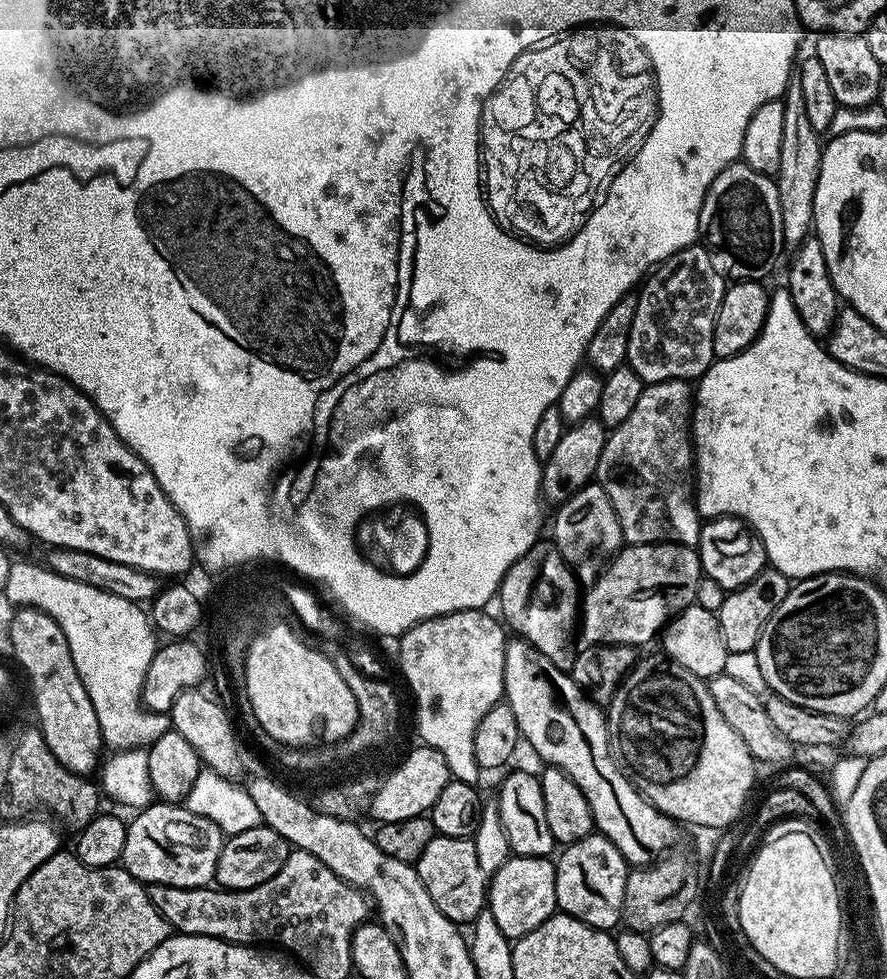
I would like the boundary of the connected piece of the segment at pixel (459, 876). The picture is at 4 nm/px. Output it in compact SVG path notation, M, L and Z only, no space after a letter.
M438 834L430 842L430 846L422 850L414 867L438 910L457 926L471 925L486 909L490 876L484 873L478 864L475 842L472 838L450 838Z

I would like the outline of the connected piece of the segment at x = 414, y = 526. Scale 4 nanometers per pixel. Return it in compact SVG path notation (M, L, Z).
M414 497L383 502L373 500L356 515L350 529L350 545L358 559L364 560L372 571L378 571L382 577L398 582L403 579L411 582L413 576L428 564L427 560L434 550L432 516Z

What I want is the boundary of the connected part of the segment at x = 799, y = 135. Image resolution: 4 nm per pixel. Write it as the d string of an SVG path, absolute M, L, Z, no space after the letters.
M799 75L788 78L788 85L782 97L784 119L782 125L782 158L774 177L778 186L778 206L782 206L782 234L785 249L795 250L803 240L809 239L814 225L814 190L818 186L820 159L824 153L822 136L810 126L806 106L802 99L802 82Z

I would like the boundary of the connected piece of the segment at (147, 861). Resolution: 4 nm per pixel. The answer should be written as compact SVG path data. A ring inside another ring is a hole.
M155 803L149 808L141 807L135 813L137 816L130 820L122 866L145 886L165 884L179 888L209 887L216 879L218 854L222 854L226 839L224 832L214 826L210 818L194 814L187 806Z

